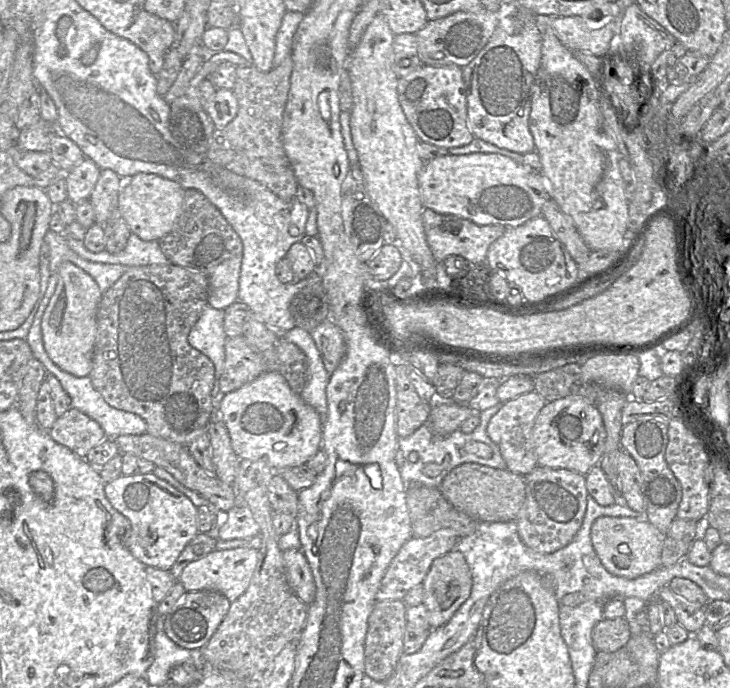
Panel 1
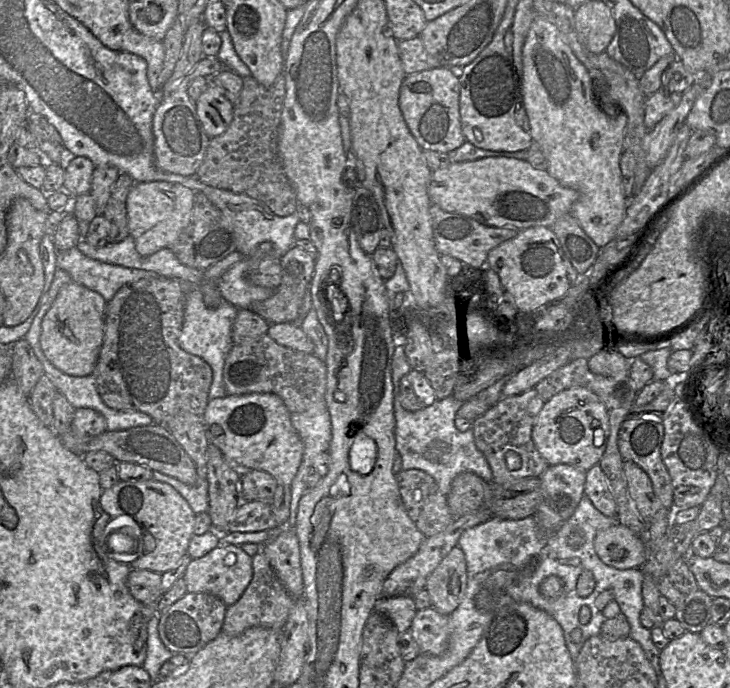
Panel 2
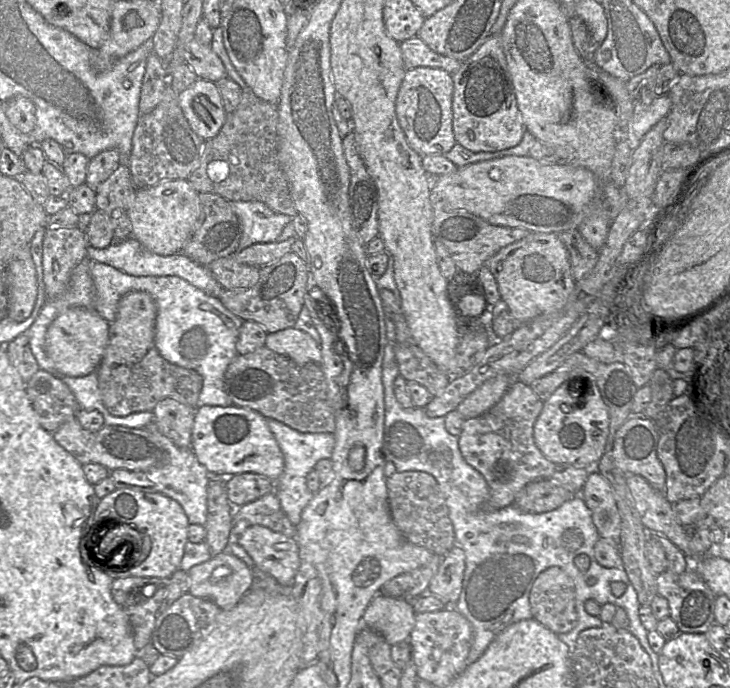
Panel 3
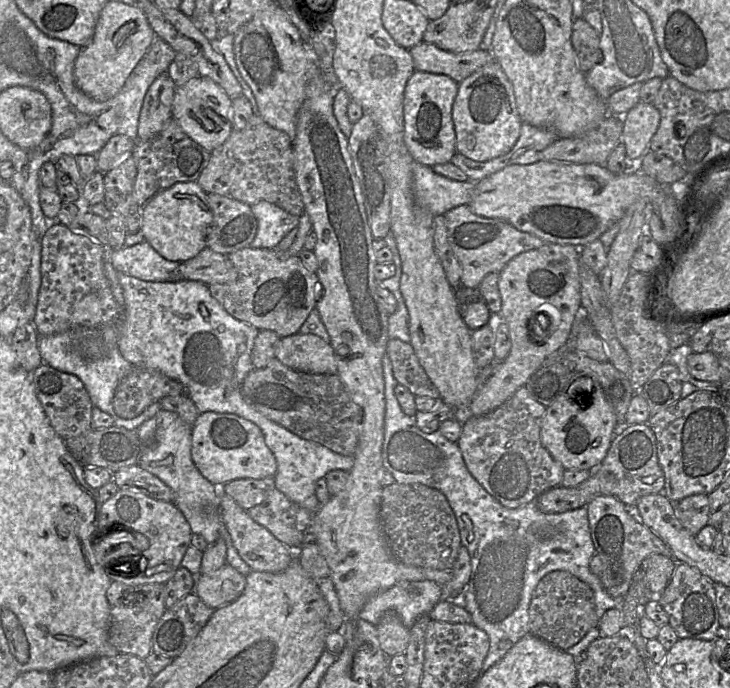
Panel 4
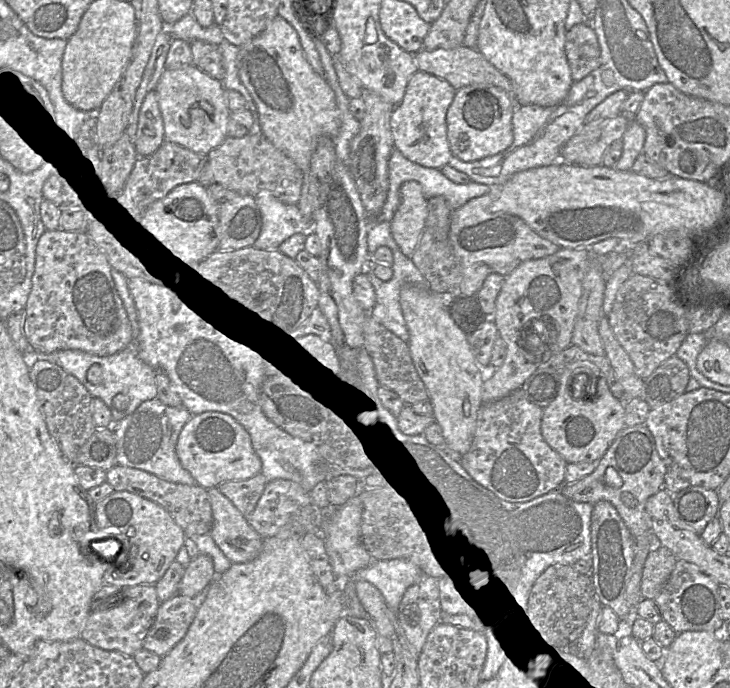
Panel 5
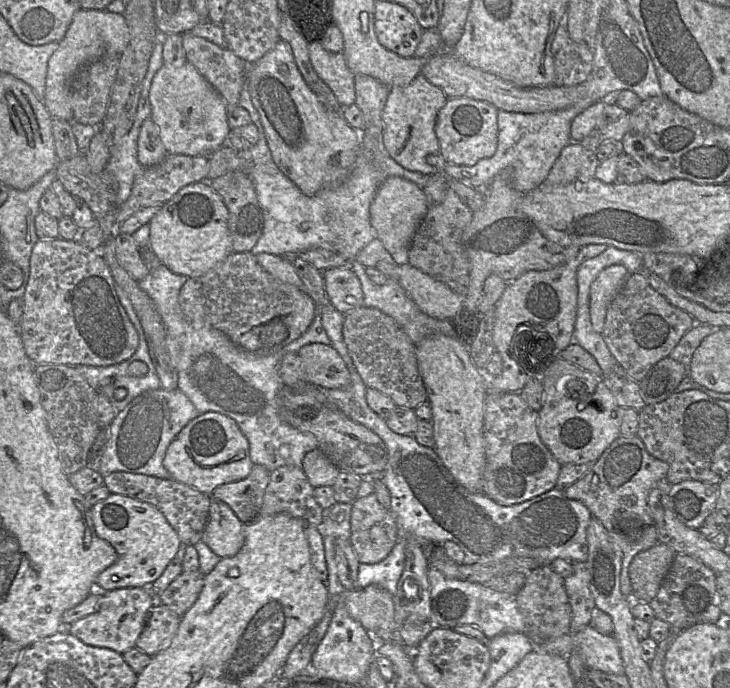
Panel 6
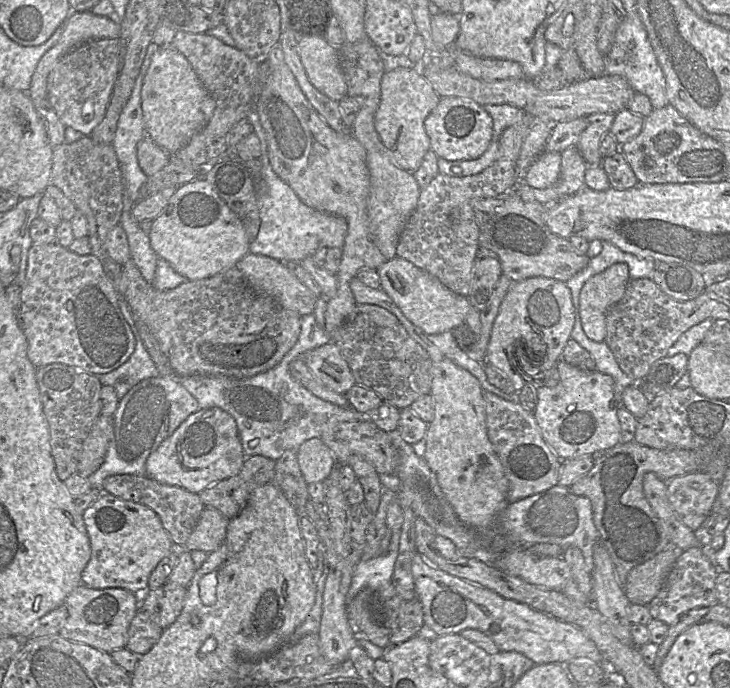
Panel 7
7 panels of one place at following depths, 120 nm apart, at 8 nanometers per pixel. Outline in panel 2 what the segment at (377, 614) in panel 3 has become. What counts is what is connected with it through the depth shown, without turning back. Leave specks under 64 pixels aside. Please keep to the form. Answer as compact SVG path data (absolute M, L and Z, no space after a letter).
M379 597L374 605L374 611L377 611L387 618L397 628L400 634L410 631L410 627L417 612L414 600L411 597Z

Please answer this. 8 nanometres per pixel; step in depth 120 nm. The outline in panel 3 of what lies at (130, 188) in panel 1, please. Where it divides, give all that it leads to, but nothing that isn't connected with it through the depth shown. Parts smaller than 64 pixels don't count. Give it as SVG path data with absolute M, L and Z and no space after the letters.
M187 179L165 180L137 189L128 210L131 237L147 250L161 256L181 253L200 216L198 195Z

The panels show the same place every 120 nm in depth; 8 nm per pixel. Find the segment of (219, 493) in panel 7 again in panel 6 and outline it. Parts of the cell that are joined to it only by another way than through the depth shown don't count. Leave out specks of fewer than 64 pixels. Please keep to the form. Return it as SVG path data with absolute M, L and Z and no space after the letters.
M254 464L246 478L218 486L210 496L229 505L243 524L249 523L260 515L270 473L264 466Z

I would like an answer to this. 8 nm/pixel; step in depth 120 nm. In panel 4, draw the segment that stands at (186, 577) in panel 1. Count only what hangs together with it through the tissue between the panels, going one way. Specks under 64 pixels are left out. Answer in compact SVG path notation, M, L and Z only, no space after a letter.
M225 563L211 574L196 575L194 593L215 610L236 600L243 592L245 584L246 577Z

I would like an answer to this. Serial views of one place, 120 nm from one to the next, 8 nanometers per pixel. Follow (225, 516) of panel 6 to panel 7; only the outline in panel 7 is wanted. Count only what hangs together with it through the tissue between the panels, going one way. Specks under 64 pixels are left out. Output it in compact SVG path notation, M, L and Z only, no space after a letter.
M205 507L197 525L189 536L187 551L200 550L206 553L216 551L224 542L229 519L213 507Z

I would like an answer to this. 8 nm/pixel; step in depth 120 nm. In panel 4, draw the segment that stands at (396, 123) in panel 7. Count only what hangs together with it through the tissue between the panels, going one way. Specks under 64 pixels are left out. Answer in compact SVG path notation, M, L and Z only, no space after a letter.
M415 70L407 81L403 99L403 141L413 161L429 167L450 162L456 152L452 105L457 90L458 83L443 74Z

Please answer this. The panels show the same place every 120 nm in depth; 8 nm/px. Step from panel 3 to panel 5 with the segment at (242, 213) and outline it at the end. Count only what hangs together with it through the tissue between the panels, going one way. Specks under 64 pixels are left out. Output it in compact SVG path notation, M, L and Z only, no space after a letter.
M267 190L259 192L255 199L262 217L260 234L253 244L255 249L277 250L294 234L313 233L312 221L302 216L298 206L282 203Z

